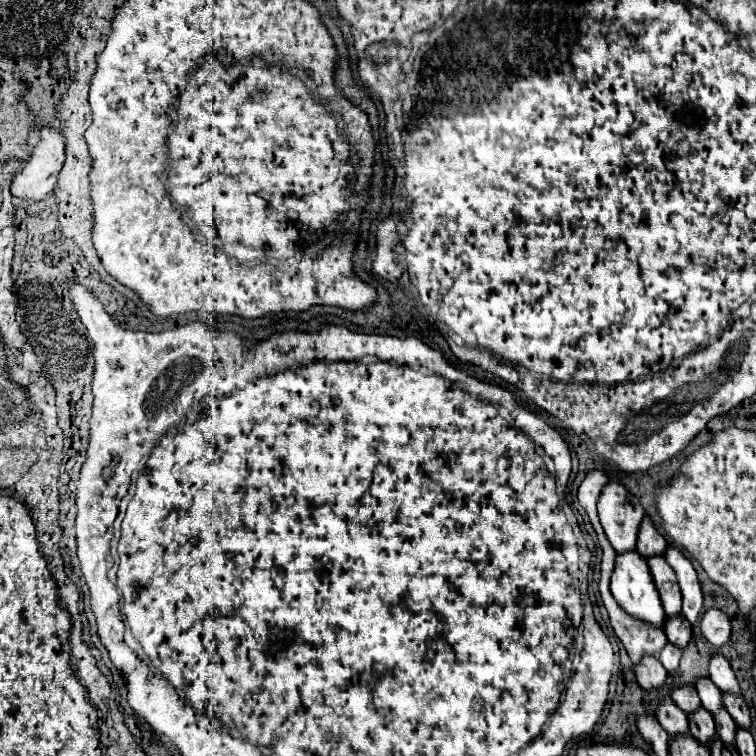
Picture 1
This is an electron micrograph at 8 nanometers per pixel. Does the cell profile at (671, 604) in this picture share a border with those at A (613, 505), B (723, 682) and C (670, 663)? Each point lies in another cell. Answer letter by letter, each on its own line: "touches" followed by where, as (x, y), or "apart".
A: apart
B: apart
C: apart

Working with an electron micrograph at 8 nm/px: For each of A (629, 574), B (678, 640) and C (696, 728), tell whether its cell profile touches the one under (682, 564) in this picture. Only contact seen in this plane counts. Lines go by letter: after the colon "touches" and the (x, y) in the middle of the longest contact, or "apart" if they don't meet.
A: apart
B: touches (686, 620)
C: apart

